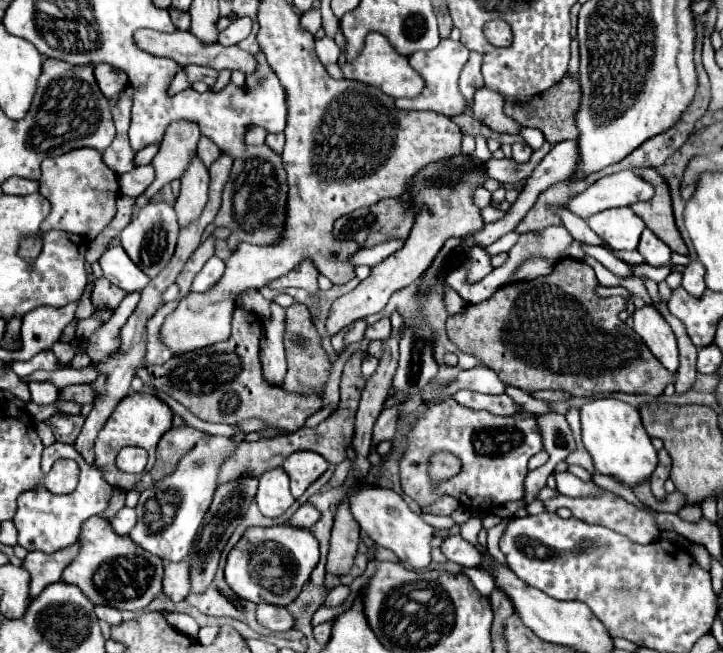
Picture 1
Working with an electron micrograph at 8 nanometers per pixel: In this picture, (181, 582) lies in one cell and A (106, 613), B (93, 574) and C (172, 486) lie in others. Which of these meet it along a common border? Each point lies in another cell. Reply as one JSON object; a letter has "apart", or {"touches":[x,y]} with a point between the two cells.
{"A":"apart","B":{"touches":[163,577]},"C":{"touches":[174,561]}}

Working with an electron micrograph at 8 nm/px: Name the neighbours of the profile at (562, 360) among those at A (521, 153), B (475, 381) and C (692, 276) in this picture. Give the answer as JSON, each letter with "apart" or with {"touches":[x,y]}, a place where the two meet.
{"A":"apart","B":{"touches":[495,372]},"C":"apart"}

